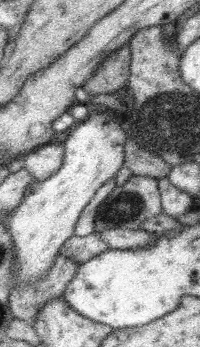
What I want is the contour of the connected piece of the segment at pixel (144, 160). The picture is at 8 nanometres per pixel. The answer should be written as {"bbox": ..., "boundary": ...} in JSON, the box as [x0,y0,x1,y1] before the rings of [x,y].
{"bbox":[123,138,171,179],"boundary":[[[129,138],[124,142],[123,166],[129,169],[132,175],[156,179],[166,177],[171,168],[159,155],[143,150],[133,139]]]}

